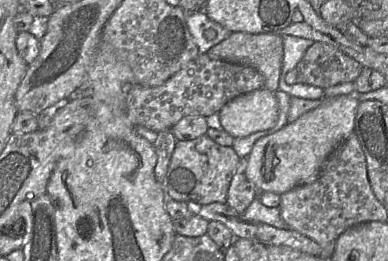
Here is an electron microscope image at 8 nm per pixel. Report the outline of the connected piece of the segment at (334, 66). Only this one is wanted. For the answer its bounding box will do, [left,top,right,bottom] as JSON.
[286,42,363,89]

